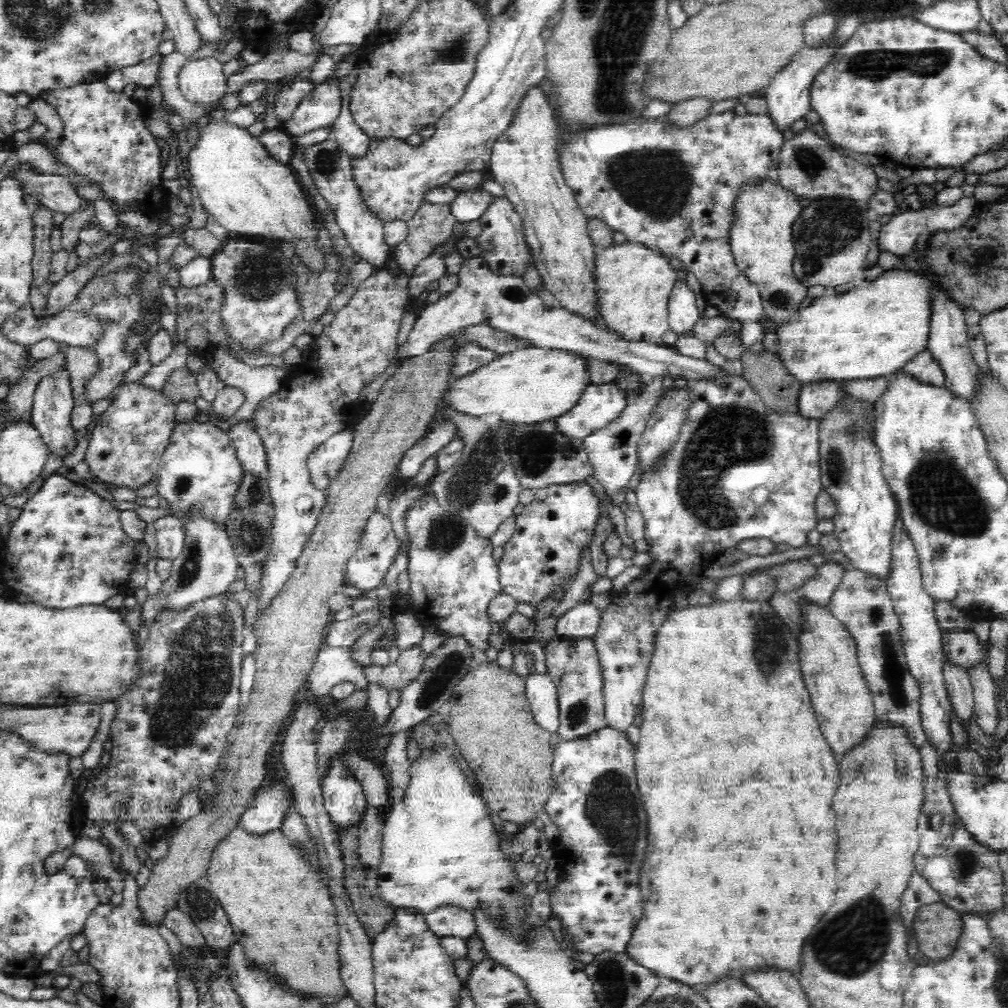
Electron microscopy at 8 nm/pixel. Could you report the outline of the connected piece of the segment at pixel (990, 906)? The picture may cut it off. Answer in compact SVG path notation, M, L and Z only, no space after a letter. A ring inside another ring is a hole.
M922 774L924 796L917 820L919 849L913 858L913 869L929 881L940 901L958 913L986 913L1001 908L1004 887L999 863L999 851L990 844L978 840L965 826L956 812L951 797L951 777L925 776ZM941 814L942 826L938 830L930 826L930 817Z

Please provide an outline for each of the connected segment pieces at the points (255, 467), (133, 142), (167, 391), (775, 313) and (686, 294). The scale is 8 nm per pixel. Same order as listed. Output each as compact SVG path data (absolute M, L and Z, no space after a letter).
M241 422L231 428L229 436L244 473L268 480L270 463L268 463L268 452L260 435Z
M96 80L88 84L78 82L71 87L56 87L47 92L41 92L39 98L50 103L63 121L63 135L60 143L50 149L54 160L70 168L74 176L86 178L102 194L105 203L112 207L116 216L126 212L141 211L159 218L163 211L168 211L166 205L170 195L162 187L164 182L162 172L166 166L166 162L162 164L162 148L156 143L156 137L146 124L146 117L140 112L140 103L131 96L129 89L112 92L102 81Z
M186 366L170 372L170 376L164 380L162 386L161 392L164 392L164 395L170 398L176 406L180 402L195 404L201 396L196 377Z
M751 175L736 186L736 197L729 205L728 240L732 261L746 278L757 284L763 302L764 314L771 317L774 326L784 324L788 316L798 312L801 301L806 297L807 289L792 275L792 258L795 254L793 224L803 214L800 196L782 184L778 178Z
M674 280L668 296L667 317L669 326L678 334L694 328L700 320L696 296L685 280Z

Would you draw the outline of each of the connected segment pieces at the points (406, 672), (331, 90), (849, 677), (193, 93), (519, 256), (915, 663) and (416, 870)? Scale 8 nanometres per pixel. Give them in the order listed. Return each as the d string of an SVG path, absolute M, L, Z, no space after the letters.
M412 644L401 651L397 661L385 667L376 667L370 663L363 668L364 678L368 683L380 683L387 689L398 687L402 690L414 681L422 670L426 653L419 644Z
M325 80L300 100L292 116L281 122L281 127L292 138L330 128L340 114L341 102L339 87Z
M801 605L808 619L805 631L798 636L804 682L808 684L820 730L834 752L836 764L840 764L850 750L867 743L878 725L873 696L859 667L857 644L844 623L831 613L829 607Z
M210 56L210 58L194 58L194 60L188 57L185 64L180 66L180 70L176 72L182 94L190 102L204 104L219 101L224 96L224 80L226 80L222 65L214 56Z
M493 196L488 208L480 216L481 235L476 239L465 238L456 242L456 248L464 259L481 256L488 263L488 268L495 275L522 276L525 266L530 263L528 248L524 244L522 219L514 205L506 196Z
M897 518L894 528L890 564L885 581L895 613L899 618L900 634L910 673L920 685L922 724L927 737L937 747L938 754L943 754L952 743L949 729L950 711L946 699L948 694L942 670L943 632L935 613L935 602L923 587L916 549L909 540L900 518Z
M423 753L412 766L412 784L405 799L386 813L381 844L381 863L377 869L377 891L381 903L394 910L408 910L410 913L428 915L432 910L445 905L457 905L472 911L481 902L496 909L504 909L508 917L516 918L517 900L509 900L505 886L515 879L512 864L506 860L499 848L494 824L490 821L486 804L474 796L457 763L442 755Z

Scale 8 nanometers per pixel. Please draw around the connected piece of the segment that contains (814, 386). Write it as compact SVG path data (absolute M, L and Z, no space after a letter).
M835 381L804 383L797 397L797 411L806 419L820 419L841 396Z

